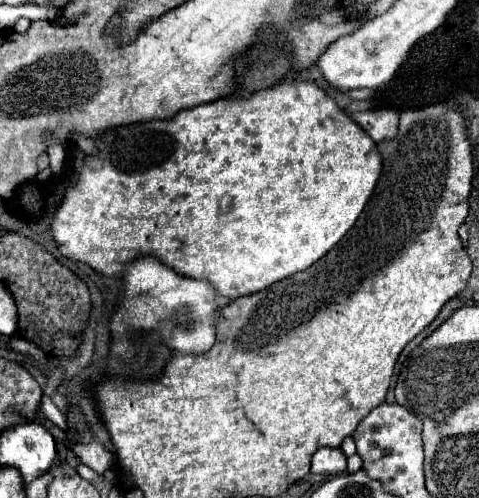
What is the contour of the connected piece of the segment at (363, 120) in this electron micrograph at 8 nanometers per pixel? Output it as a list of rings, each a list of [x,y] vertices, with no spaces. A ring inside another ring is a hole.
[[[368,110],[368,112],[346,112],[360,128],[370,134],[374,142],[394,138],[398,126],[396,110]]]

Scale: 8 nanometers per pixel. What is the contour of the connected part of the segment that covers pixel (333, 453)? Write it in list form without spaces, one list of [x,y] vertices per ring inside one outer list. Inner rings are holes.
[[[320,448],[312,456],[312,472],[314,474],[338,474],[346,470],[346,454],[342,448]]]

